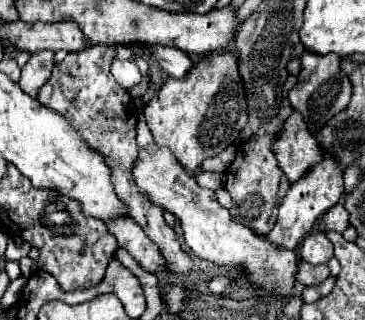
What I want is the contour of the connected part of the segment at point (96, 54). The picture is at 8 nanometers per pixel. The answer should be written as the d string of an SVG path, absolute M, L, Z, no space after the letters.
M94 46L82 52L70 52L62 62L54 64L54 70L42 90L38 92L38 102L50 106L60 112L76 130L82 132L84 140L106 156L106 164L112 170L114 190L120 200L124 200L130 208L130 216L142 226L146 236L160 248L168 266L176 274L188 274L192 270L192 260L182 252L180 242L170 226L164 222L164 210L158 206L150 206L142 194L138 194L138 186L134 186L134 178L130 178L130 166L134 166L134 158L138 158L136 146L136 104L130 102L130 94L116 84L110 74L110 64L114 60L114 50L110 46Z

